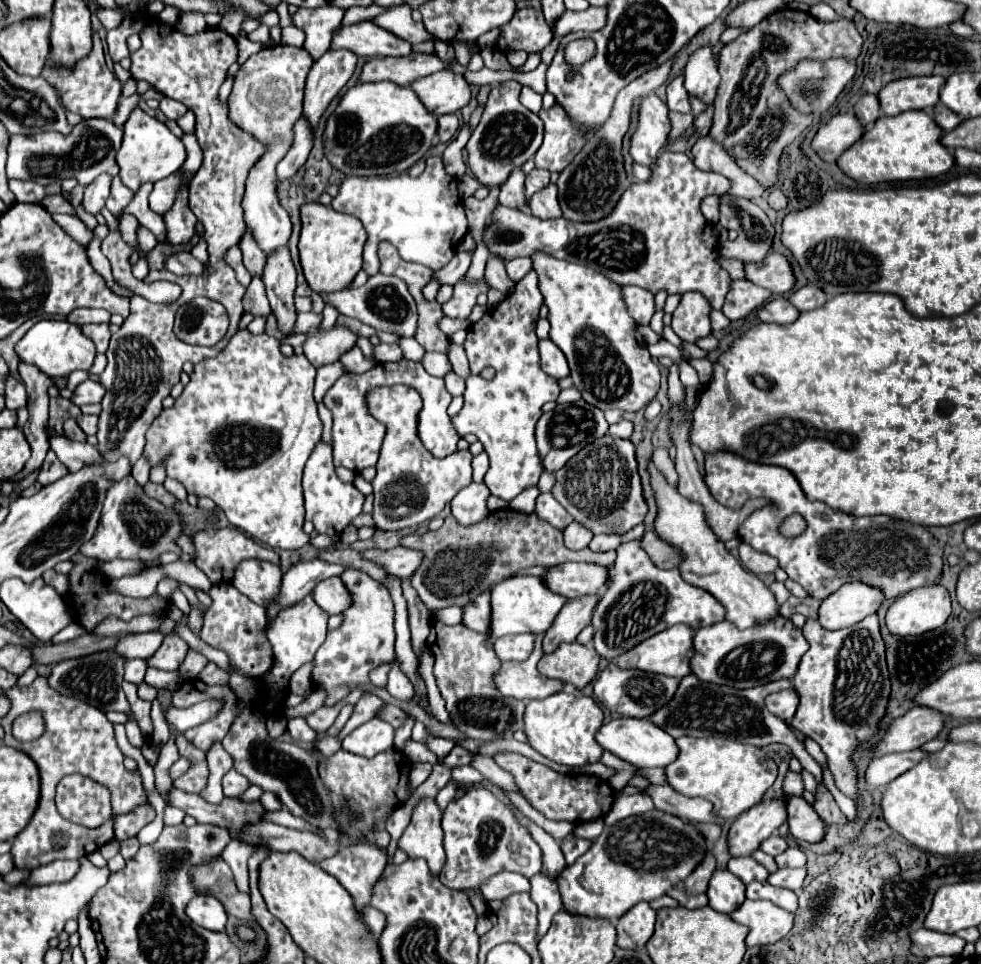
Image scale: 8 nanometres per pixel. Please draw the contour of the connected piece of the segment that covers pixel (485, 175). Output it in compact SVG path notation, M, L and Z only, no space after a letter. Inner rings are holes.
M506 81L502 89L492 89L482 119L466 143L468 165L482 185L502 185L510 171L522 167L542 145L542 121L520 103L520 89L522 85L518 81Z

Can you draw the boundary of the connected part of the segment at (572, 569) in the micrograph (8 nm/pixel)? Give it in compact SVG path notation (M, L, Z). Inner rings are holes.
M564 563L546 569L546 587L562 597L582 597L598 593L608 581L608 569L594 563Z

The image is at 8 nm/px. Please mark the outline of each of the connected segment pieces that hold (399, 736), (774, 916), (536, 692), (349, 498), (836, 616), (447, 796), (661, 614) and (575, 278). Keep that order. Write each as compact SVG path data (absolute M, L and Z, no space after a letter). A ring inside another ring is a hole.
M410 717L410 721L406 721L406 725L404 725L402 729L396 729L396 739L394 739L394 743L396 743L396 747L398 747L398 749L402 749L404 741L410 737L412 725L414 725L414 717Z
M746 899L736 911L730 913L736 923L742 923L750 929L746 937L746 945L770 945L780 941L792 929L794 915L776 907L770 901L750 901Z
M544 633L538 635L538 647L534 653L522 661L522 663L506 663L502 665L498 673L498 689L506 697L514 699L546 699L554 693L560 693L564 689L564 683L558 679L548 679L536 671L536 663L542 657L542 637Z
M322 441L316 445L314 453L306 463L302 487L304 487L304 501L306 501L306 521L312 521L318 533L328 533L336 541L344 531L344 527L348 527L352 519L362 513L364 495L352 483L342 483L336 477L334 463L332 463L332 447Z
M846 583L842 589L826 597L820 605L820 625L830 631L852 627L864 617L878 611L882 603L882 593L870 585Z
M451 780L443 789L436 795L435 800L442 811L446 809L448 804L454 799L457 792L458 782Z
M640 539L618 545L616 553L618 557L612 571L612 585L602 595L602 601L592 617L594 647L602 657L616 659L624 651L676 623L700 629L726 619L726 609L722 603L708 591L686 583L678 569L664 571L654 567L646 551L642 551Z
M544 251L532 253L530 259L532 259L532 269L538 275L538 287L544 295L544 303L548 305L550 339L566 355L570 365L570 377L574 379L574 387L582 393L582 399L602 411L610 407L616 407L622 411L644 409L658 393L660 371L652 363L646 345L640 341L638 333L634 331L634 321L628 317L626 305L622 305L620 285L614 285L608 277L604 277L602 273L590 267L554 259Z

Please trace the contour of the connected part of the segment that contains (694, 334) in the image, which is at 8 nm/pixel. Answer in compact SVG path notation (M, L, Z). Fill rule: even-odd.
M684 293L676 311L672 313L674 333L686 343L696 343L702 337L712 335L710 311L710 303L700 293Z

